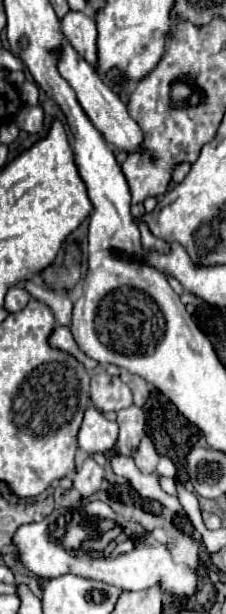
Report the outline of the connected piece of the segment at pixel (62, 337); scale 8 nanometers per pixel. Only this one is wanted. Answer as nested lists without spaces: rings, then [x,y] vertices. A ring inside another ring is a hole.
[[[57,327],[57,329],[51,333],[49,343],[51,343],[53,347],[57,347],[57,349],[63,349],[63,351],[67,351],[67,353],[73,353],[73,357],[77,357],[77,361],[81,361],[81,363],[85,365],[85,369],[89,369],[89,371],[95,369],[95,367],[99,367],[99,363],[97,363],[95,359],[87,357],[87,355],[79,349],[79,345],[75,343],[75,339],[73,339],[73,335],[71,335],[71,331],[69,331],[67,327]]]

